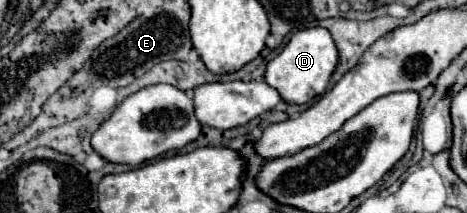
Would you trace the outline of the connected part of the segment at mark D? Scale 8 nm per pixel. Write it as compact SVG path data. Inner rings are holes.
M305 28L291 36L283 52L277 54L265 70L265 82L279 92L287 104L305 104L321 96L329 84L329 78L337 66L337 48L331 34L325 28Z

